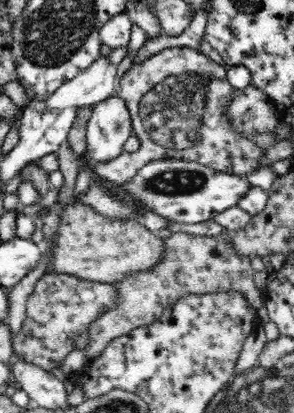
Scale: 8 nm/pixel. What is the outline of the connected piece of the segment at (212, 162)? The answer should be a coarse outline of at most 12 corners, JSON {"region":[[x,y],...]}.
{"region":[[165,48],[123,75],[141,149],[93,164],[123,184],[161,159],[248,176],[227,67]]}

